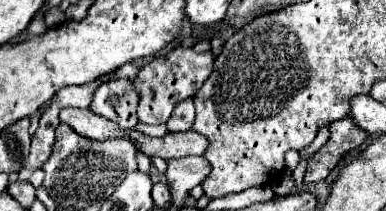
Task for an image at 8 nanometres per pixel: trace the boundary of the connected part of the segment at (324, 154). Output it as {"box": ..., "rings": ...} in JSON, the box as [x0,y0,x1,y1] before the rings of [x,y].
{"box":[304,116,368,184],"rings":[[[350,116],[332,122],[328,142],[316,154],[312,154],[308,160],[304,182],[310,184],[310,182],[324,180],[334,170],[338,160],[346,152],[362,146],[366,138],[368,138],[368,134],[364,130],[360,130]]]}

